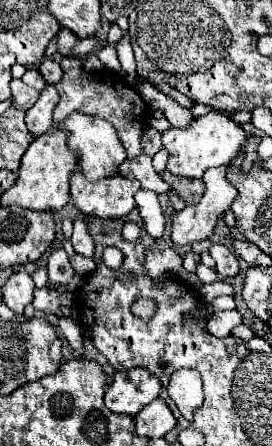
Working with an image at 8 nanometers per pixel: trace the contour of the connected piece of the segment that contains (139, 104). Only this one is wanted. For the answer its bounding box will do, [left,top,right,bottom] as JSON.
[54,60,148,158]

